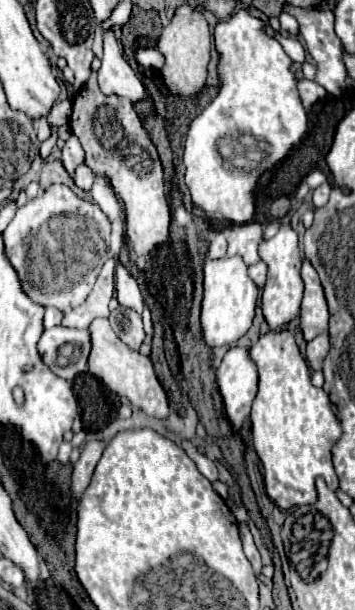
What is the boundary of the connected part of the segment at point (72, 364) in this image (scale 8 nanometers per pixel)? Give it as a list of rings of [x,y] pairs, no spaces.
[[[53,327],[43,331],[37,351],[41,359],[57,377],[73,381],[79,373],[87,371],[87,357],[89,357],[89,331],[87,329],[67,329],[67,327]]]

